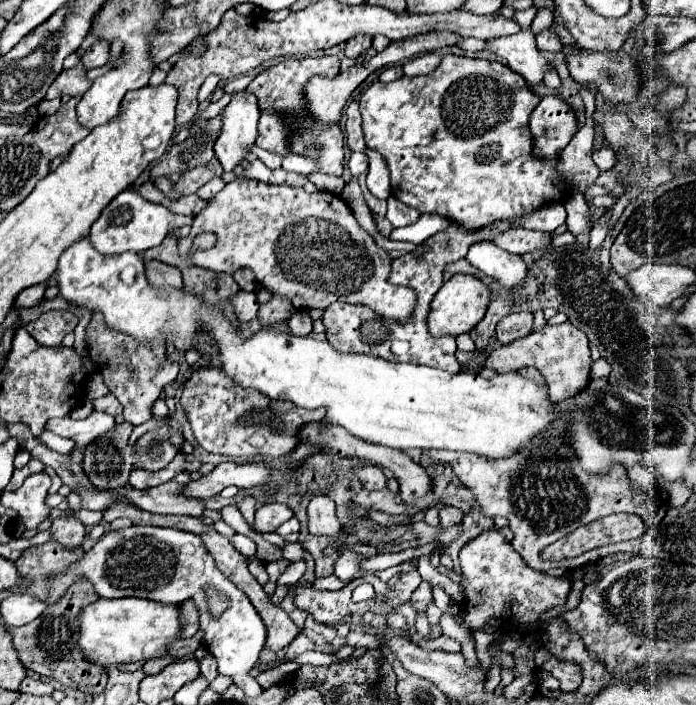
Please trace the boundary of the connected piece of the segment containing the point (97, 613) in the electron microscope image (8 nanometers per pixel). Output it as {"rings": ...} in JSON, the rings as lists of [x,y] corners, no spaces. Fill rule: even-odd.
{"rings":[[[138,597],[96,599],[78,615],[78,649],[88,661],[102,667],[160,657],[162,653],[166,653],[168,643],[180,639],[182,627],[179,615],[180,607],[177,605],[158,605],[156,601],[146,601]]]}

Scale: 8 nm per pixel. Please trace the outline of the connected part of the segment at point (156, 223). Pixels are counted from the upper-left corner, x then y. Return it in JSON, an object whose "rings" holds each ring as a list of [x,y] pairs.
{"rings":[[[122,191],[118,197],[110,201],[110,205],[102,211],[102,215],[94,221],[88,241],[102,255],[120,255],[126,251],[142,253],[150,247],[162,243],[162,239],[170,233],[170,229],[178,229],[182,225],[190,225],[192,217],[176,215],[162,205],[150,203],[140,197],[136,191]]]}

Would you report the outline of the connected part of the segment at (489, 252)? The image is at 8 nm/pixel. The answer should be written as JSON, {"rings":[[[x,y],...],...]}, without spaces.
{"rings":[[[488,241],[474,243],[468,249],[466,259],[470,265],[474,265],[476,269],[484,271],[488,277],[500,283],[504,299],[516,297],[516,291],[524,285],[528,275],[528,265],[522,261],[520,255],[506,253],[504,249],[498,249],[494,243]]]}

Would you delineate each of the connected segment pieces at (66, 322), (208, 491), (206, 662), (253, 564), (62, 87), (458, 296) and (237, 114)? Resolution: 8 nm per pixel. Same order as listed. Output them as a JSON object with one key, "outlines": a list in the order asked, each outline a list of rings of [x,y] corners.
{"outlines":[[[[50,311],[26,325],[26,331],[46,347],[58,347],[66,333],[74,331],[78,319],[70,311]]],[[[220,463],[208,475],[186,483],[182,489],[182,495],[190,497],[190,499],[206,501],[206,499],[218,495],[228,485],[252,487],[252,485],[260,485],[260,483],[268,481],[270,475],[272,475],[272,471],[264,463],[246,463],[246,465]]],[[[208,653],[203,659],[199,660],[200,668],[202,666],[201,675],[210,683],[210,681],[214,681],[216,677],[218,677],[217,671],[217,661],[216,659]]],[[[248,559],[248,565],[250,565],[250,573],[252,573],[262,585],[266,585],[266,583],[268,583],[268,573],[266,573],[264,565],[258,563],[258,561],[252,561],[252,559]]],[[[80,61],[76,67],[62,71],[56,77],[56,81],[50,85],[50,89],[46,93],[46,99],[56,99],[56,97],[62,97],[62,95],[78,97],[78,95],[84,95],[86,89],[90,89],[90,85],[92,85],[92,81],[86,79],[86,67]]],[[[462,273],[454,275],[440,287],[440,291],[434,295],[430,303],[430,313],[428,313],[430,335],[432,337],[444,337],[444,335],[458,337],[462,333],[470,333],[482,321],[486,313],[488,297],[490,297],[490,289],[480,279],[472,275],[462,275]]],[[[234,91],[232,93],[232,101],[222,111],[222,129],[214,143],[214,153],[224,171],[232,171],[236,165],[240,165],[240,161],[248,153],[246,147],[254,145],[254,135],[258,133],[258,129],[256,129],[258,113],[260,113],[260,109],[258,109],[258,101],[256,101],[254,93],[250,93],[250,91]]]]}

